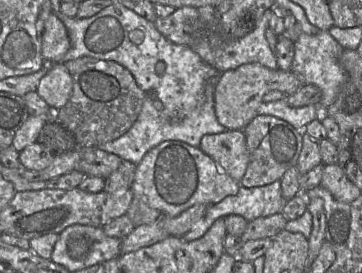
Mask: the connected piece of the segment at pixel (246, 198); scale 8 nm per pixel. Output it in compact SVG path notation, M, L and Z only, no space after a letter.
M280 181L253 188L240 186L236 195L227 196L219 203L209 205L204 217L182 238L187 242L197 240L204 236L217 219L229 215L239 215L251 222L260 217L282 213L286 203Z

